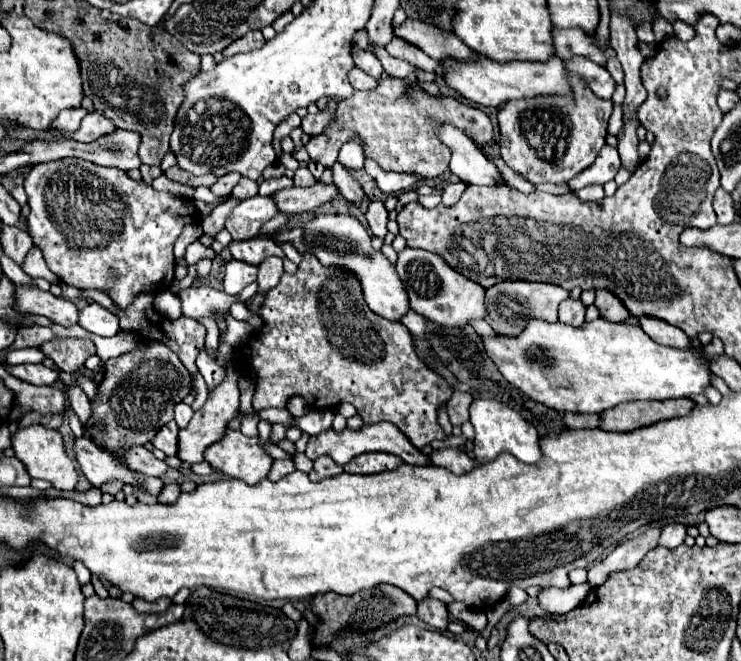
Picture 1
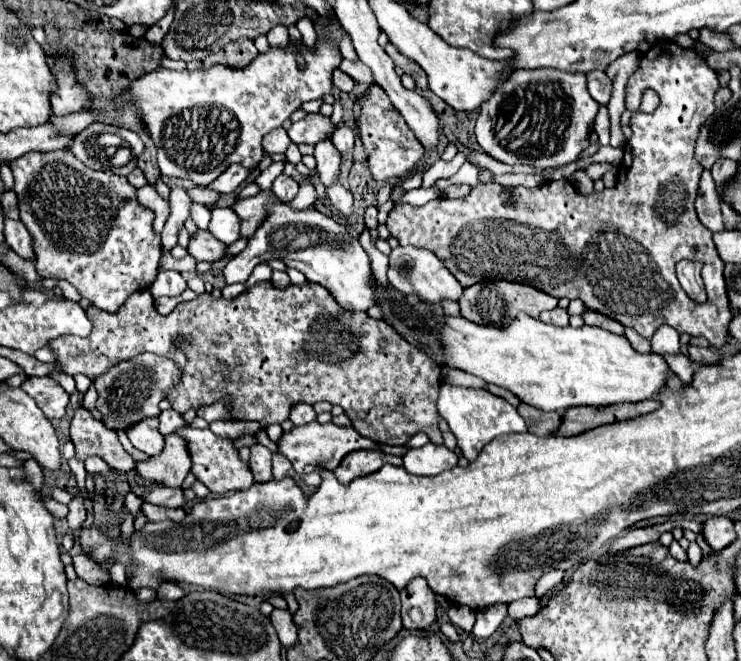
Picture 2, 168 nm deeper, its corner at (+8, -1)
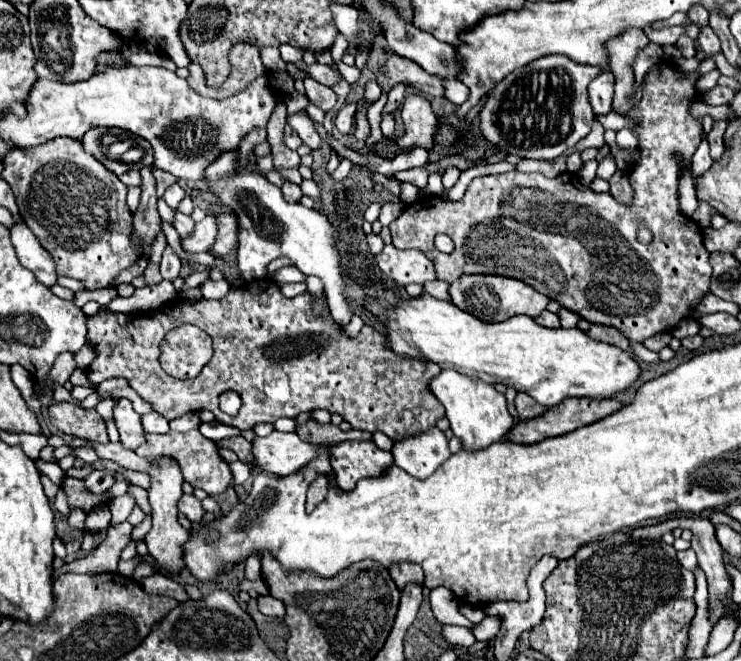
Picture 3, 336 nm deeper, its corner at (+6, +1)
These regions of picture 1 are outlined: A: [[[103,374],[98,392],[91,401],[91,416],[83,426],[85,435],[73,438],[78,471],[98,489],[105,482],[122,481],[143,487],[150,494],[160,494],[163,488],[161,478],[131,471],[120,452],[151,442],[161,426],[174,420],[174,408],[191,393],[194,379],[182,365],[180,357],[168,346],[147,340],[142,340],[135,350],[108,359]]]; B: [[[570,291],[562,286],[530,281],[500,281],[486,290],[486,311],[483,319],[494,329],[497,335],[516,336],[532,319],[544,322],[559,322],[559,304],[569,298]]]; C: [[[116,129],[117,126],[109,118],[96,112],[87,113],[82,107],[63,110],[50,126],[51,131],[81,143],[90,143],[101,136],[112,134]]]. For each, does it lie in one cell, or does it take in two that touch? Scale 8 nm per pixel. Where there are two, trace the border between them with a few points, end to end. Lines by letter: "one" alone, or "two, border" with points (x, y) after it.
A: two, border (84, 435), (89, 437), (101, 449), (106, 450), (121, 466), (128, 469)
B: one
C: two, border (87, 113), (81, 119), (76, 129), (71, 133), (62, 134)

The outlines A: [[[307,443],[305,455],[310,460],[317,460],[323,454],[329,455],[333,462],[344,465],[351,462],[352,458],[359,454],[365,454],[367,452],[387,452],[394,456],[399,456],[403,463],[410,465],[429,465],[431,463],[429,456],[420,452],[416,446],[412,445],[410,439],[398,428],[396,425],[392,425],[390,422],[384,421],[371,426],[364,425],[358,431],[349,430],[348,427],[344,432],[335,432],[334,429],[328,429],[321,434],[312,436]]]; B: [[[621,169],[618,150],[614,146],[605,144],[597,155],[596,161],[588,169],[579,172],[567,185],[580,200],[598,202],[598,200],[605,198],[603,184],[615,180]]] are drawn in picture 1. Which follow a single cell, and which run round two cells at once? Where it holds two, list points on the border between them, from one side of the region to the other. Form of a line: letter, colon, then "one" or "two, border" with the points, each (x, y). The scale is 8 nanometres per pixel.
A: one
B: two, border (602, 185), (588, 184), (575, 192)

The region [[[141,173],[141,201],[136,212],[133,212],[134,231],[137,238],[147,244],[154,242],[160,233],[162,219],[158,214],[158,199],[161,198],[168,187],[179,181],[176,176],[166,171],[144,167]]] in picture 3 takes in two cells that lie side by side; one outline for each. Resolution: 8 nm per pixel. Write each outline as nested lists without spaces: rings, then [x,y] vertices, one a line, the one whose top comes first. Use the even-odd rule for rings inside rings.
[[[153,166],[144,167],[141,173],[141,201],[136,212],[133,212],[134,231],[137,238],[147,244],[154,242],[156,235],[160,233],[162,219],[158,214],[158,199],[156,178],[153,174]]]
[[[153,168],[153,174],[154,177],[156,178],[156,189],[159,198],[161,198],[164,195],[168,187],[175,185],[176,182],[179,181],[179,179],[177,179],[177,177],[172,175],[171,173],[161,171],[160,169],[157,168]]]

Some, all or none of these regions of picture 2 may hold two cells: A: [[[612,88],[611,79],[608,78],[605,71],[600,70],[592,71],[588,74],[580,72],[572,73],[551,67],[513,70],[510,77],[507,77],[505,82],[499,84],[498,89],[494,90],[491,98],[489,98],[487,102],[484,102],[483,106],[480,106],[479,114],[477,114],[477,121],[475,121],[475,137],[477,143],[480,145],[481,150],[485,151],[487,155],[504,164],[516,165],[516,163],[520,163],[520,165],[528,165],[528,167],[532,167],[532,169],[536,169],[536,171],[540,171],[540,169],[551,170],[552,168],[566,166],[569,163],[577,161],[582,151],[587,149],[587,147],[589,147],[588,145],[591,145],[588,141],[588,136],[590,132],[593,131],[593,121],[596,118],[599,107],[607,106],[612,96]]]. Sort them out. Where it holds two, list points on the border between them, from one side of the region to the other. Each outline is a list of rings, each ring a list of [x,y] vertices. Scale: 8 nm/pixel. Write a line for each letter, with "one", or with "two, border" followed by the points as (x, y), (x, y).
A: two, border (587, 74), (587, 90), (591, 97), (600, 105)

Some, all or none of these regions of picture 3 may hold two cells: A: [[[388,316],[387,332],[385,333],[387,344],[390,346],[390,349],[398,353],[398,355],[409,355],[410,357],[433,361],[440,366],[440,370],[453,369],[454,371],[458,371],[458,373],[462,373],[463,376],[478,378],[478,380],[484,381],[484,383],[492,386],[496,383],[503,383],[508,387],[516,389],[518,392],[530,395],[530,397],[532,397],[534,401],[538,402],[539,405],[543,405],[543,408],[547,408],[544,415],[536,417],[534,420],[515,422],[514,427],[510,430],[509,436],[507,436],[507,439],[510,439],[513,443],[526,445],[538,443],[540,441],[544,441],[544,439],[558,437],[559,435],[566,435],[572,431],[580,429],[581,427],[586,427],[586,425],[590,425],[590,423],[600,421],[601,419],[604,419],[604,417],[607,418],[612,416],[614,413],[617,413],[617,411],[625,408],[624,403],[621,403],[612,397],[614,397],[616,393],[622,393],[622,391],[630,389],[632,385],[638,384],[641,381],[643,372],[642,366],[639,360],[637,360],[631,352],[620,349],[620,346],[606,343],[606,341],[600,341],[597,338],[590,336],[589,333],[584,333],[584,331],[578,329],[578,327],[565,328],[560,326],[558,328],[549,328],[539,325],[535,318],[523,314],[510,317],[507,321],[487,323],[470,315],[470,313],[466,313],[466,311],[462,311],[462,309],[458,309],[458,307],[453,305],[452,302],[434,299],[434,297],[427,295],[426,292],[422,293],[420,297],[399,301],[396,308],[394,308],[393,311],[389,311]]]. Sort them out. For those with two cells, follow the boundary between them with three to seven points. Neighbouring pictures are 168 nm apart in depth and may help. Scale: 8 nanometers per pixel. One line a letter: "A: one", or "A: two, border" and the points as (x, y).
A: two, border (611, 398), (573, 396), (547, 408)

